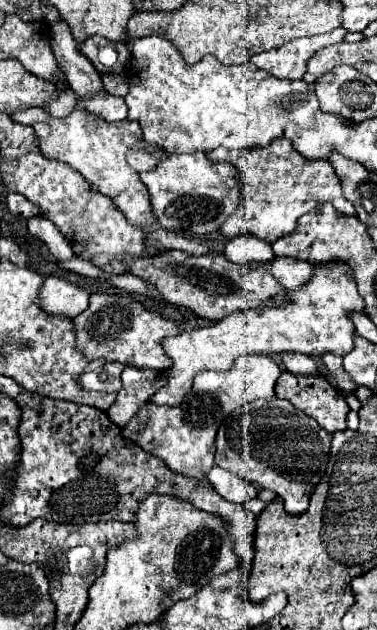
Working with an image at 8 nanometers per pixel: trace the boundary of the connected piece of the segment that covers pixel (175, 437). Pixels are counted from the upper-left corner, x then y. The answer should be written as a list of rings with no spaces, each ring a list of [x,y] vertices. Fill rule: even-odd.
[[[243,355],[237,359],[235,367],[223,373],[199,371],[193,379],[193,389],[185,401],[177,407],[145,403],[141,411],[123,427],[123,439],[139,445],[149,455],[165,461],[169,469],[183,477],[193,477],[199,485],[209,485],[207,471],[215,465],[215,433],[223,417],[227,417],[235,407],[249,403],[251,399],[271,399],[277,377],[281,375],[279,365],[267,355]],[[139,423],[145,427],[139,429]]]

